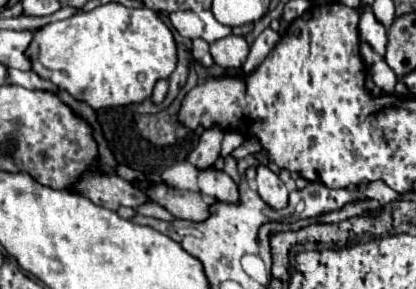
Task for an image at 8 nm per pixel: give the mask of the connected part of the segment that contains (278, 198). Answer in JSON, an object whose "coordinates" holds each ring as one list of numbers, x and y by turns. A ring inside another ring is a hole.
{"coordinates":[[266,165,256,167,256,191,262,201,274,209,282,209,288,203,288,189,280,181,276,173,272,173]]}

